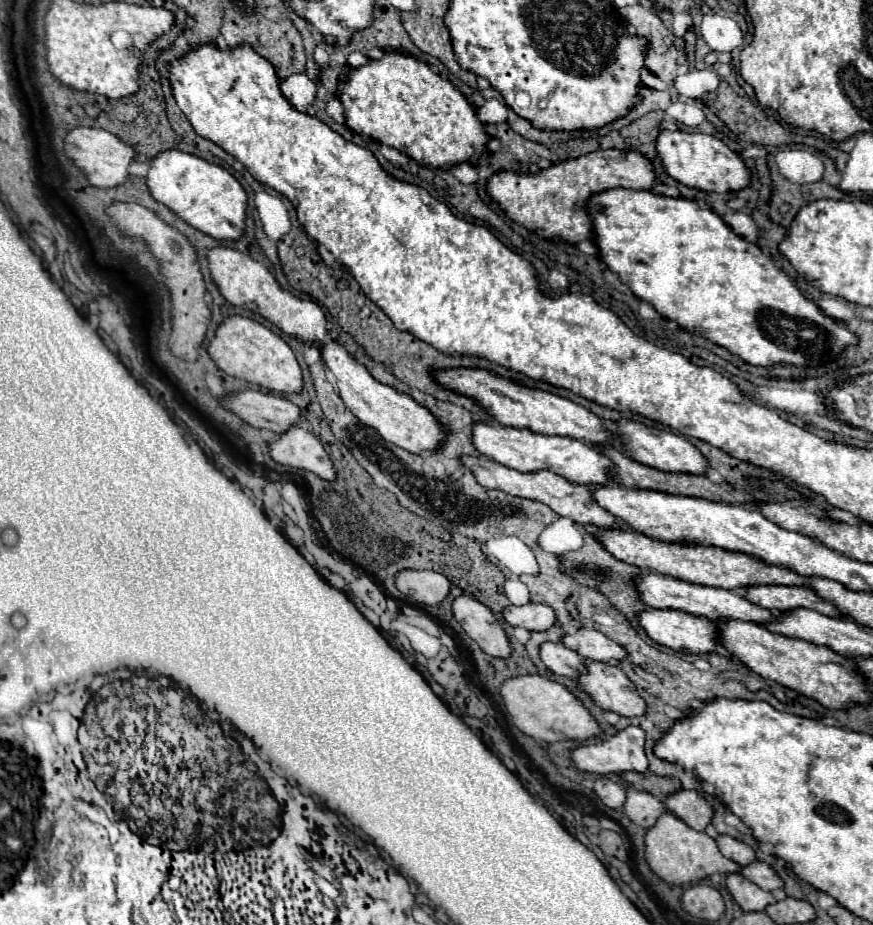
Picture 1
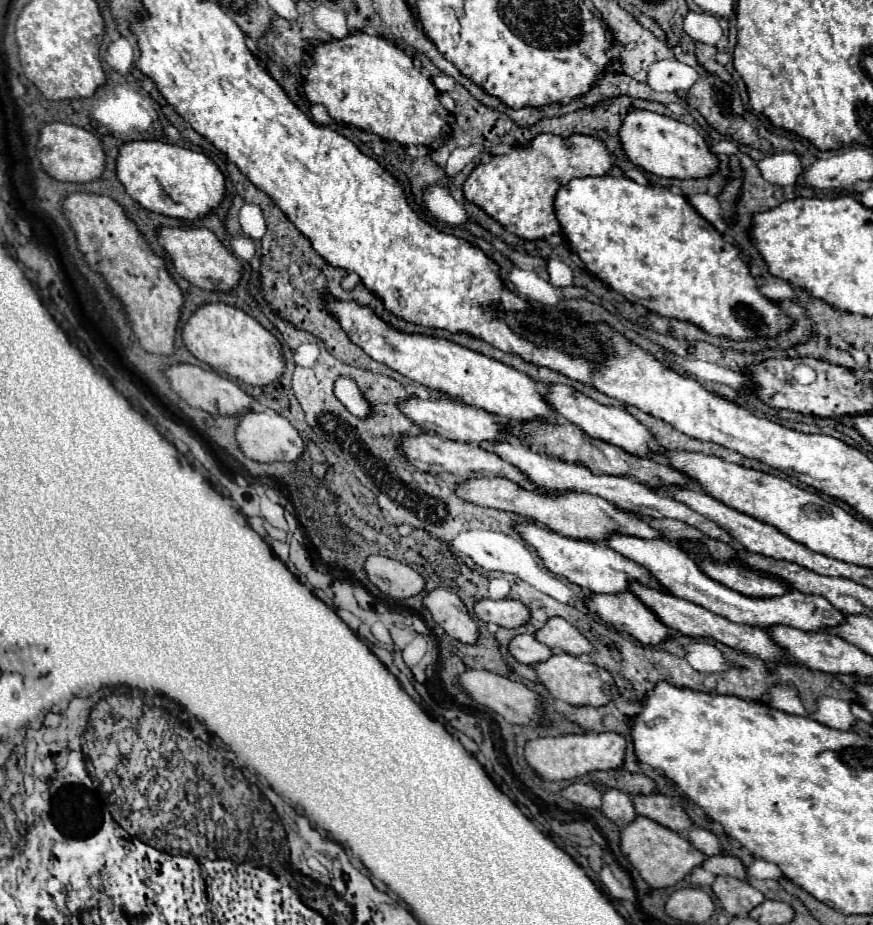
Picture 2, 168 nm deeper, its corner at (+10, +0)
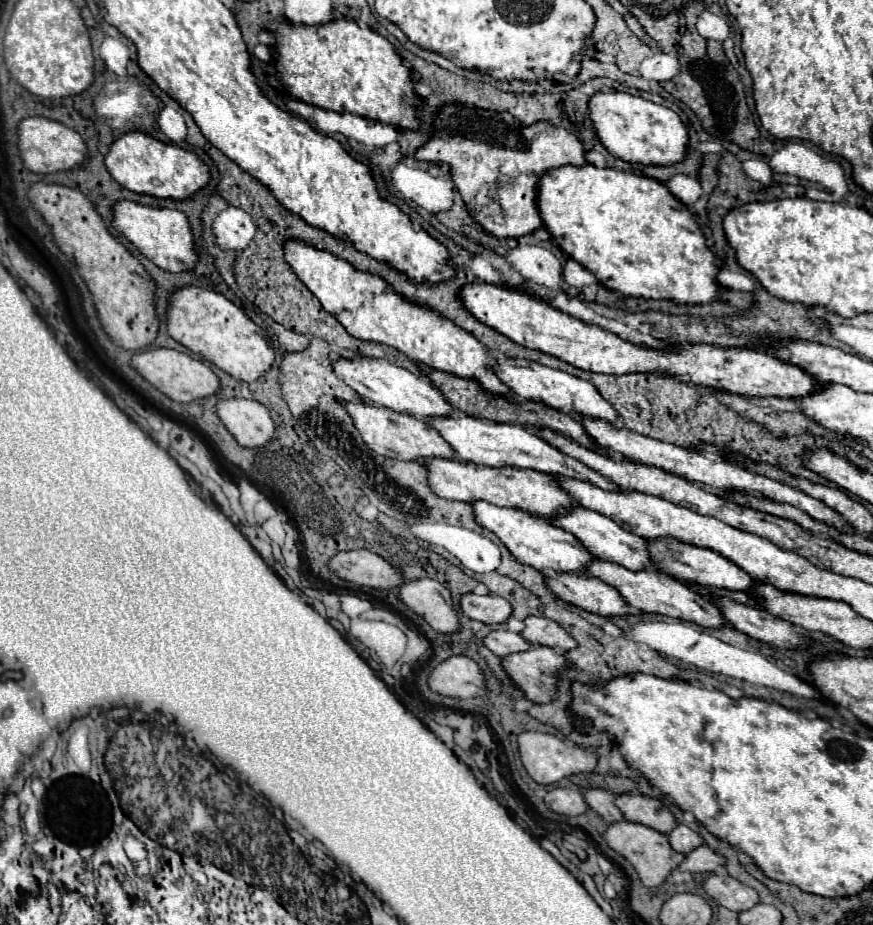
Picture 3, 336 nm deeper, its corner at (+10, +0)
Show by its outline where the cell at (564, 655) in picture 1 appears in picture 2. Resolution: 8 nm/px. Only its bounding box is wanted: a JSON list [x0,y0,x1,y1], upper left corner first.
[509,634,551,666]

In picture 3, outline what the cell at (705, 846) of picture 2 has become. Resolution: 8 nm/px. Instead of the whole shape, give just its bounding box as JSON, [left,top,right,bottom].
[669,824,705,854]

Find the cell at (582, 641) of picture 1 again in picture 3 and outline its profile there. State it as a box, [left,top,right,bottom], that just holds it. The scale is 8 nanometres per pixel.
[521,616,577,652]

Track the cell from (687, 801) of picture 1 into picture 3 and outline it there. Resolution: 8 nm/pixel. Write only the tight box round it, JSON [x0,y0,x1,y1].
[615,794,677,834]

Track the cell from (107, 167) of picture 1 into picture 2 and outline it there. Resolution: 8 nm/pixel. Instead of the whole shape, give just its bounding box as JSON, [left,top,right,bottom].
[37,122,105,182]

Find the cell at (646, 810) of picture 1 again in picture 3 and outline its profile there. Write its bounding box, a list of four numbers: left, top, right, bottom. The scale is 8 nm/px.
[585,788,623,824]

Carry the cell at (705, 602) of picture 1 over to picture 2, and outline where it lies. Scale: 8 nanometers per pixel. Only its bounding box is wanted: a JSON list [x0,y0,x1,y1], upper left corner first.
[513,522,655,594]

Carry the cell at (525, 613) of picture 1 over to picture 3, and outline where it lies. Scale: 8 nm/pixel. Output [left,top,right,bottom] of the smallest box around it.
[461,594,513,624]

